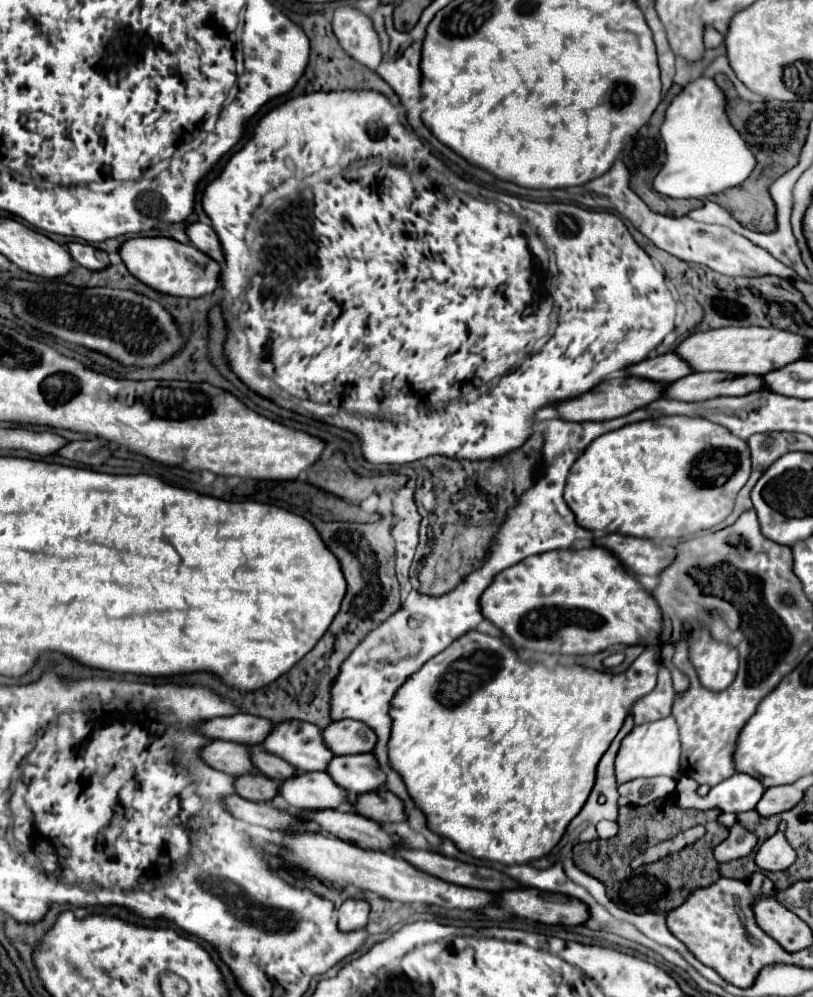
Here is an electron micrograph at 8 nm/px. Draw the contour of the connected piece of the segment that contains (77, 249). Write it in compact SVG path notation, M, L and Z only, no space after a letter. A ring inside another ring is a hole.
M70 243L68 245L68 251L70 251L72 259L76 263L80 263L82 267L86 267L86 269L102 271L102 269L110 267L108 255L104 251L100 251L100 249L94 249L92 245L86 245L86 243Z

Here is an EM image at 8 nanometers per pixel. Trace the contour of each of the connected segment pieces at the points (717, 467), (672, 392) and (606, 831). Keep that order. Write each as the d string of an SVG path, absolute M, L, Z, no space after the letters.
M672 415L672 417L658 417L658 419L646 419L640 423L630 423L616 431L608 431L608 433L600 435L596 441L592 441L592 445L588 445L588 449L582 453L582 457L576 461L576 465L572 465L572 473L568 475L566 489L564 489L564 501L574 511L578 525L584 529L590 529L590 531L600 529L606 533L620 533L620 535L632 535L632 537L644 537L644 539L680 539L680 537L694 535L698 531L712 529L714 525L722 523L732 513L736 495L746 485L748 477L750 477L750 449L744 439L732 435L728 429L724 429L708 419Z
M692 373L692 377L670 383L666 397L678 401L706 401L716 397L742 397L756 391L766 391L762 375Z
M600 821L596 825L596 829L598 829L600 839L610 839L610 837L614 837L617 834L618 824L616 822Z

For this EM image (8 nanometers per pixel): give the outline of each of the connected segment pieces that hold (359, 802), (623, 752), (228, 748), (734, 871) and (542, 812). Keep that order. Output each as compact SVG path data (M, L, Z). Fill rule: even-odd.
M378 789L376 793L356 795L356 801L352 805L354 805L356 813L360 813L368 819L374 819L378 823L402 823L402 821L406 821L404 803L388 789Z
M672 717L658 719L652 723L644 723L640 727L634 727L628 737L624 737L620 751L616 755L616 779L618 783L626 783L630 779L638 777L656 777L656 775L668 775L678 777L678 757L680 757L680 739L678 739L678 725Z
M214 741L202 751L204 761L228 775L240 777L246 773L256 773L256 767L250 759L250 749L240 743L230 743L230 741Z
M752 851L748 857L744 859L738 859L738 861L732 861L732 863L726 863L726 865L720 865L720 873L722 875L728 875L728 877L742 877L742 881L748 881L750 875L754 871L758 871L756 863L754 863L754 853Z
M476 629L468 631L448 649L444 649L444 653L438 653L436 657L432 657L432 661L422 665L422 669L400 687L400 693L396 693L396 701L392 701L392 741L388 743L392 767L404 777L408 793L416 797L416 805L424 809L428 827L438 835L452 839L456 847L460 847L460 851L470 853L478 859L500 861L506 865L524 865L528 861L540 859L552 851L552 847L564 835L568 823L580 813L582 805L586 803L596 781L596 765L620 731L624 719L630 713L630 707L656 686L659 658L660 651L653 646L647 647L624 673L602 673L582 665L556 665L554 669L548 669L542 663L518 661L520 657L502 641L502 637L490 637Z

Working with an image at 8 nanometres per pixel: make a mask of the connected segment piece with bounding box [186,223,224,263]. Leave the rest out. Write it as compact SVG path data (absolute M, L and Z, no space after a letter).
M190 223L190 225L186 227L186 235L188 235L190 243L192 243L196 249L200 249L202 253L206 253L206 255L212 257L214 261L224 263L218 237L216 237L216 233L214 233L214 229L212 229L210 225L204 225L204 223Z

